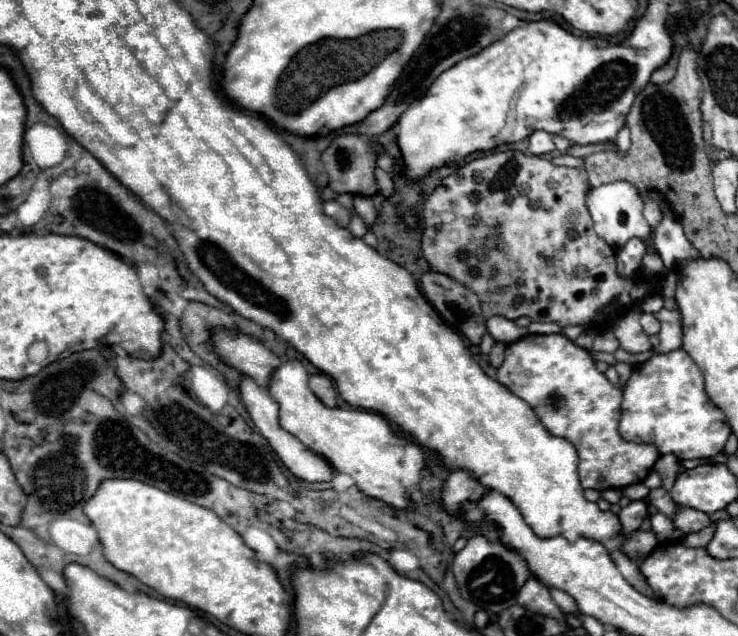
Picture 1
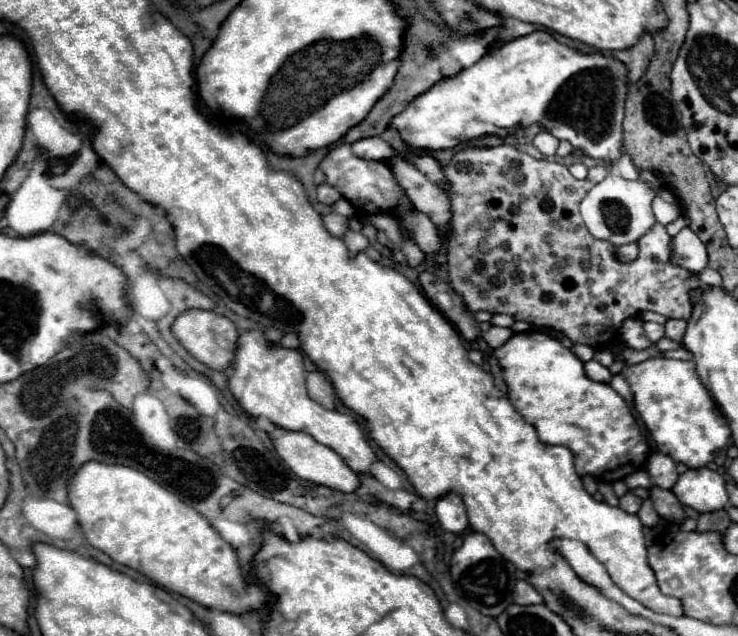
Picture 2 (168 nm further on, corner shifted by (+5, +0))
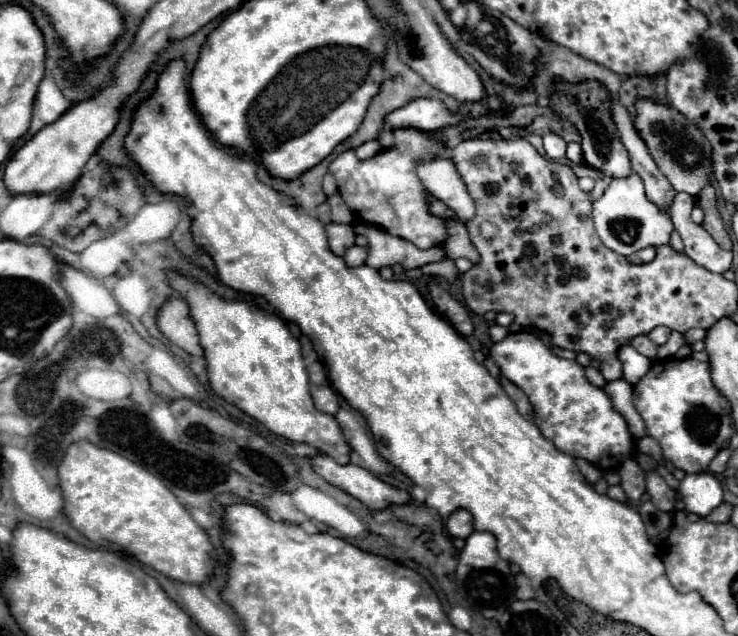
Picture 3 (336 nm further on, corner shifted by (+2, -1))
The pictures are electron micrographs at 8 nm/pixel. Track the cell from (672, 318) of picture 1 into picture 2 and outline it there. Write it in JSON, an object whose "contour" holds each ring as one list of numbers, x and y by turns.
{"contour":[[667,319,667,323,665,323,665,337,671,339,671,341,681,343,685,327,687,327,687,323,683,319]]}

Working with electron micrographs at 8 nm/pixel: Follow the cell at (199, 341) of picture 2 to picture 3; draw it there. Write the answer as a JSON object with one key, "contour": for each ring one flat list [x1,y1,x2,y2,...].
{"contour":[[170,296,156,314,158,330,176,346,192,356,202,356,202,346,198,342,198,332,194,320,188,314,188,306,182,298]]}

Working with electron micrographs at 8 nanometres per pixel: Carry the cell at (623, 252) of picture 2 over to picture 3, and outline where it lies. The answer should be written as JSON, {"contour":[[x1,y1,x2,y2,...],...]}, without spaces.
{"contour":[[650,246,650,248,644,248,644,250,628,256,628,260,630,260,630,262,636,262,636,264,642,264,642,262,650,262,654,256,656,256,656,248]]}

